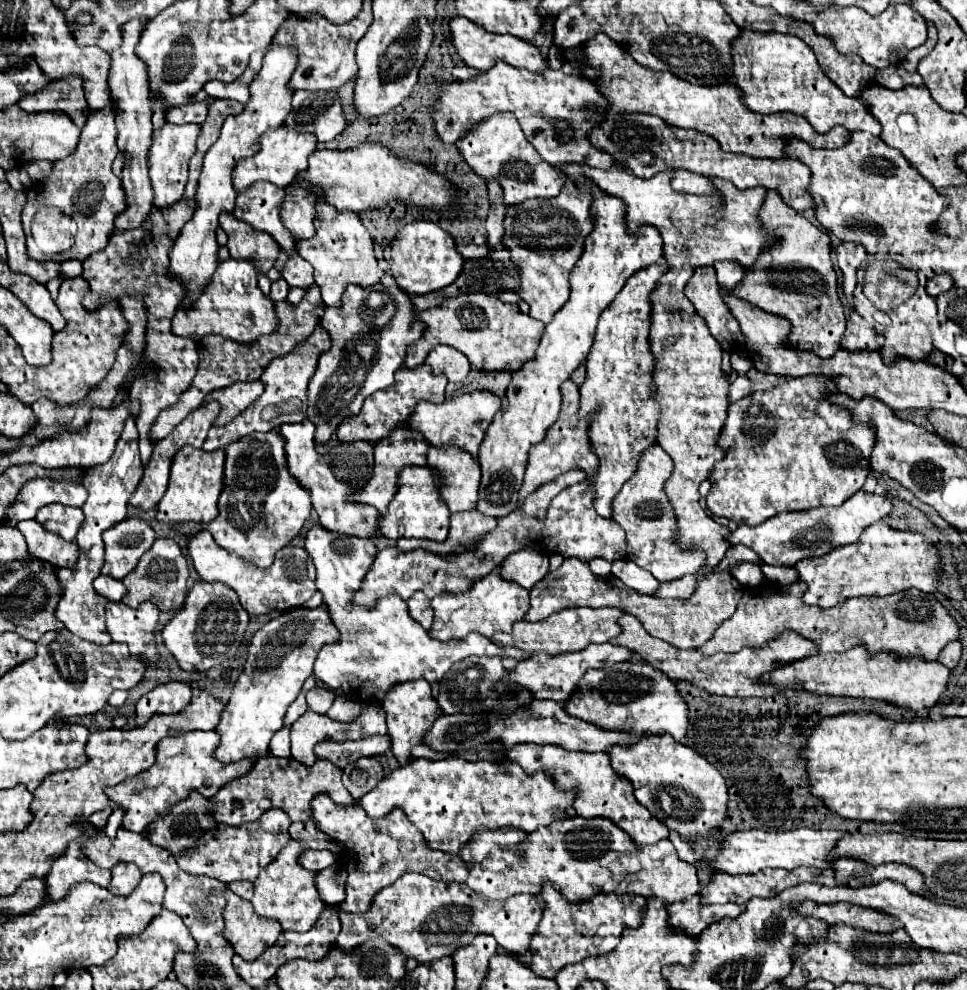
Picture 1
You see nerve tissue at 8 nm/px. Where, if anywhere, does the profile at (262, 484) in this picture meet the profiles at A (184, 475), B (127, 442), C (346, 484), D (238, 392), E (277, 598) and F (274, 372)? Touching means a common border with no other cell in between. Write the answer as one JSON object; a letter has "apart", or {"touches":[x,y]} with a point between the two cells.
{"A":{"touches":[218,498]},"B":"apart","C":{"touches":[290,472]},"D":"apart","E":{"touches":[235,553]},"F":{"touches":[249,435]}}

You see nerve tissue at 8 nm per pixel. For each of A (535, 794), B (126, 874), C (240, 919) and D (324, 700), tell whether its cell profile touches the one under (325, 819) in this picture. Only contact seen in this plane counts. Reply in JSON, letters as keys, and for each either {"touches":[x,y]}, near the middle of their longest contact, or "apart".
{"A":{"touches":[411,822]},"B":"apart","C":"apart","D":"apart"}

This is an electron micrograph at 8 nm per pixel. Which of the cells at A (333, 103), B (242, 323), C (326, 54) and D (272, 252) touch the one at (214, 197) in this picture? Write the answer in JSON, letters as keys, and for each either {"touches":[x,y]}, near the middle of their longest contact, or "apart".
{"A":{"touches":[289,109]},"B":{"touches":[203,287]},"C":{"touches":[296,62]},"D":{"touches":[221,215]}}

